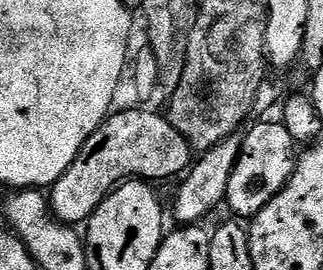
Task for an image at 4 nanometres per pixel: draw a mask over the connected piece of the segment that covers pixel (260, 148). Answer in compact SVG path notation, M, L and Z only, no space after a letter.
M254 122L254 127L250 126L244 132L239 161L235 161L235 169L231 169L231 181L227 181L224 206L230 207L234 216L245 221L252 220L263 209L263 205L267 205L267 201L274 199L284 189L297 164L299 147L293 142L291 133L287 133L281 122L269 122Z

